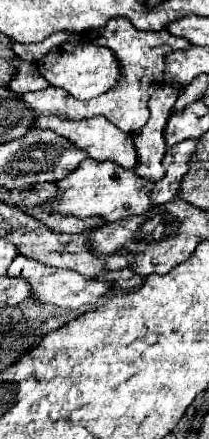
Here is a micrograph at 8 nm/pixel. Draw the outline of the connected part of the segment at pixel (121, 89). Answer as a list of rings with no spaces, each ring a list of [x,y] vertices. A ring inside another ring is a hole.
[[[115,17],[101,29],[95,29],[87,35],[95,45],[105,45],[109,47],[115,57],[121,57],[123,61],[123,77],[121,85],[117,89],[103,93],[101,97],[89,99],[89,101],[79,101],[73,95],[65,93],[63,89],[57,87],[47,87],[45,91],[35,91],[35,93],[25,93],[25,101],[29,101],[29,107],[35,109],[35,113],[53,113],[59,117],[71,117],[71,119],[89,119],[95,115],[105,115],[113,125],[117,125],[123,133],[135,133],[139,131],[147,119],[149,119],[149,107],[147,101],[153,95],[155,89],[163,85],[163,71],[165,71],[165,55],[175,49],[187,49],[191,43],[187,39],[179,39],[171,33],[165,31],[139,31],[131,25],[127,17]]]

